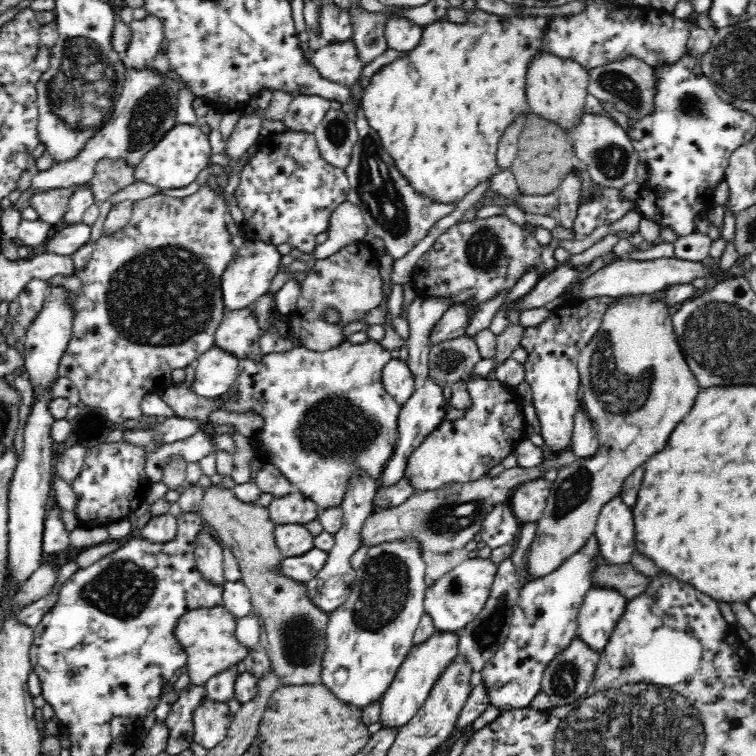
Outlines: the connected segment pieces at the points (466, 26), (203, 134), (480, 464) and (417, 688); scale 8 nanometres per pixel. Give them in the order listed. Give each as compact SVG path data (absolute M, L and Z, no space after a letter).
M477 9L467 14L468 21L466 23L454 23L447 18L433 22L422 27L422 34L419 43L404 56L395 61L378 68L372 76L370 76L369 84L364 87L362 96L362 107L369 125L375 130L381 139L382 146L386 152L392 157L395 168L398 169L402 179L406 181L408 187L414 195L422 197L427 203L431 204L450 204L458 203L464 200L466 194L470 194L476 186L484 183L492 178L494 174L500 171L500 167L496 164L496 146L498 146L498 138L502 134L502 130L508 126L508 122L516 116L516 112L522 108L530 111L527 100L524 100L524 74L526 74L526 65L528 59L534 51L537 51L543 44L544 36L550 25L550 17L533 16L526 18L509 18L509 16L497 16Z
M175 124L167 130L144 155L137 165L137 180L159 189L186 188L196 182L198 174L209 166L214 147L210 144L207 129L196 124Z
M473 373L466 376L464 384L471 398L470 405L464 409L451 406L444 420L405 456L402 479L414 493L482 478L522 441L521 432L526 423L520 409L521 397L516 391L509 390L499 380Z
M435 632L434 636L426 645L413 648L407 657L406 663L401 667L401 671L396 676L393 686L386 692L381 700L380 709L380 726L381 730L390 730L397 733L405 728L414 716L418 715L419 709L427 702L428 696L434 687L435 681L438 680L442 670L446 668L450 660L458 654L457 633L451 635L440 635Z

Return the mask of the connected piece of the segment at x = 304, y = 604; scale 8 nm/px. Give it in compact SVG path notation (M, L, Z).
M212 483L203 488L198 513L216 534L221 547L229 548L239 564L242 582L251 592L253 612L261 620L261 648L269 651L271 667L278 672L283 685L320 684L319 656L327 613L307 599L302 583L273 572L282 556L274 542L275 522L269 508L244 502L236 497L233 489Z

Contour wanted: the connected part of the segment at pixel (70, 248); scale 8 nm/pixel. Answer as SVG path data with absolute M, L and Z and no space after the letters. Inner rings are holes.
M79 223L68 227L59 226L53 229L44 244L44 254L71 256L89 240L91 228Z

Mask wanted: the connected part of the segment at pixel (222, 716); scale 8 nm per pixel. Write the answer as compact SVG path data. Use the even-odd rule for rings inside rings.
M206 700L195 715L194 740L203 750L214 748L226 735L233 720L228 704Z

